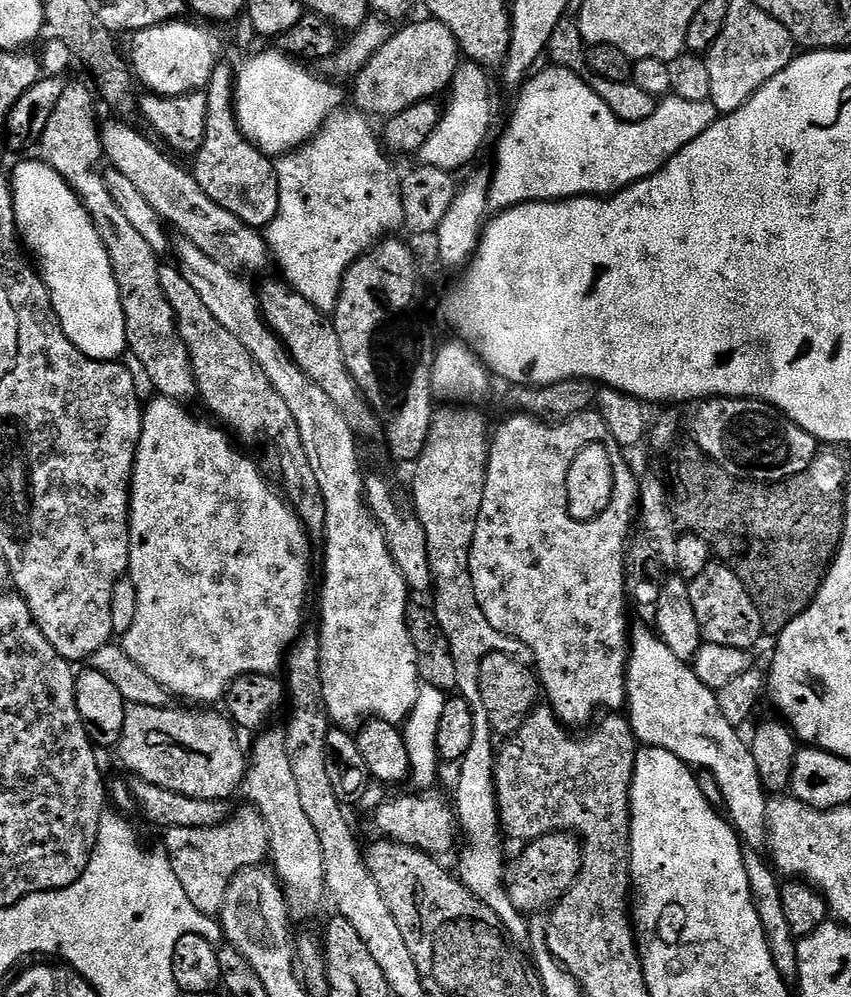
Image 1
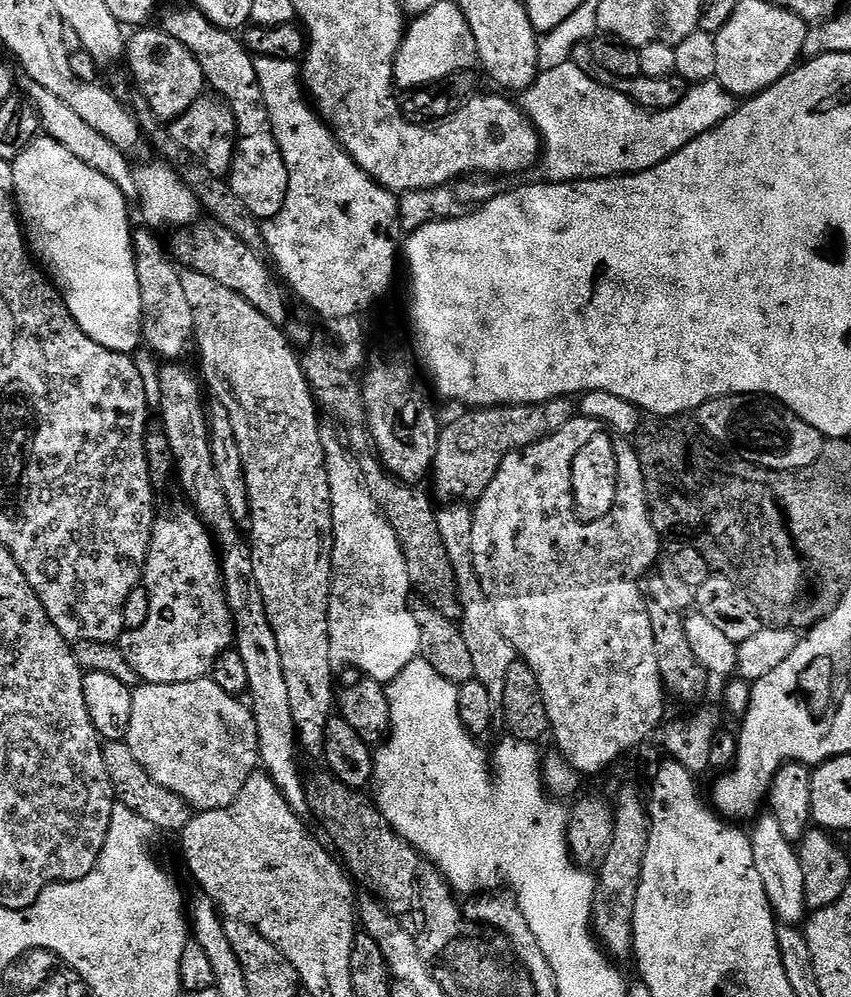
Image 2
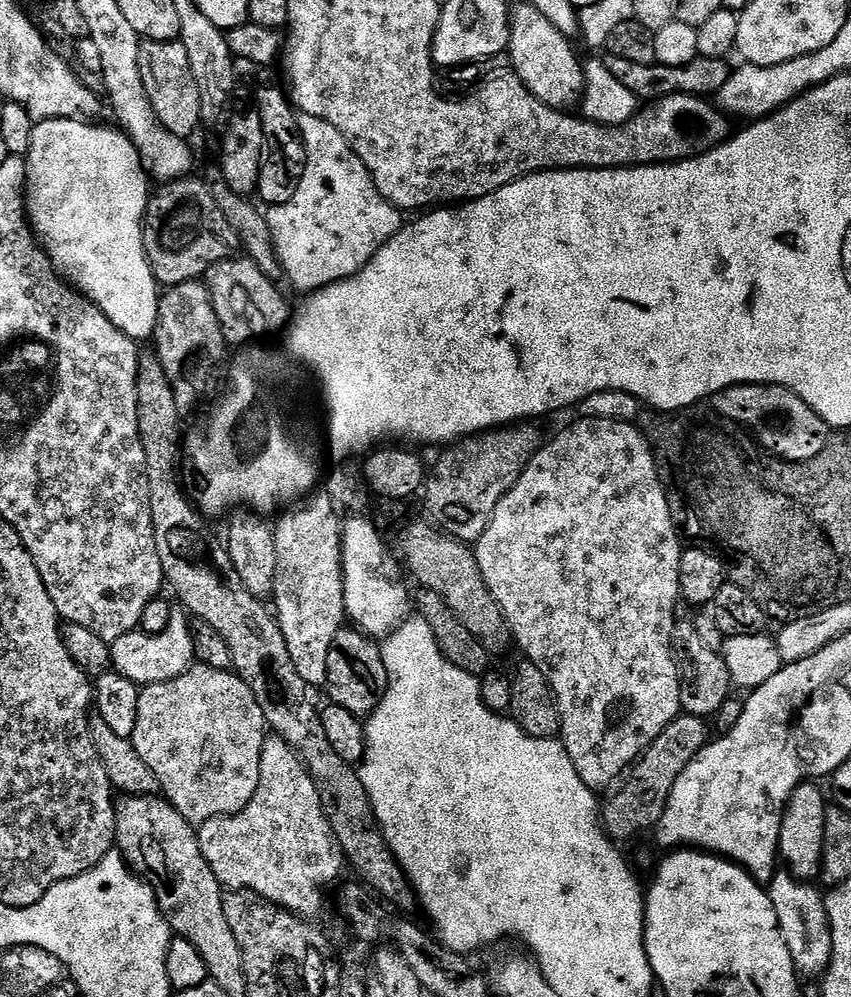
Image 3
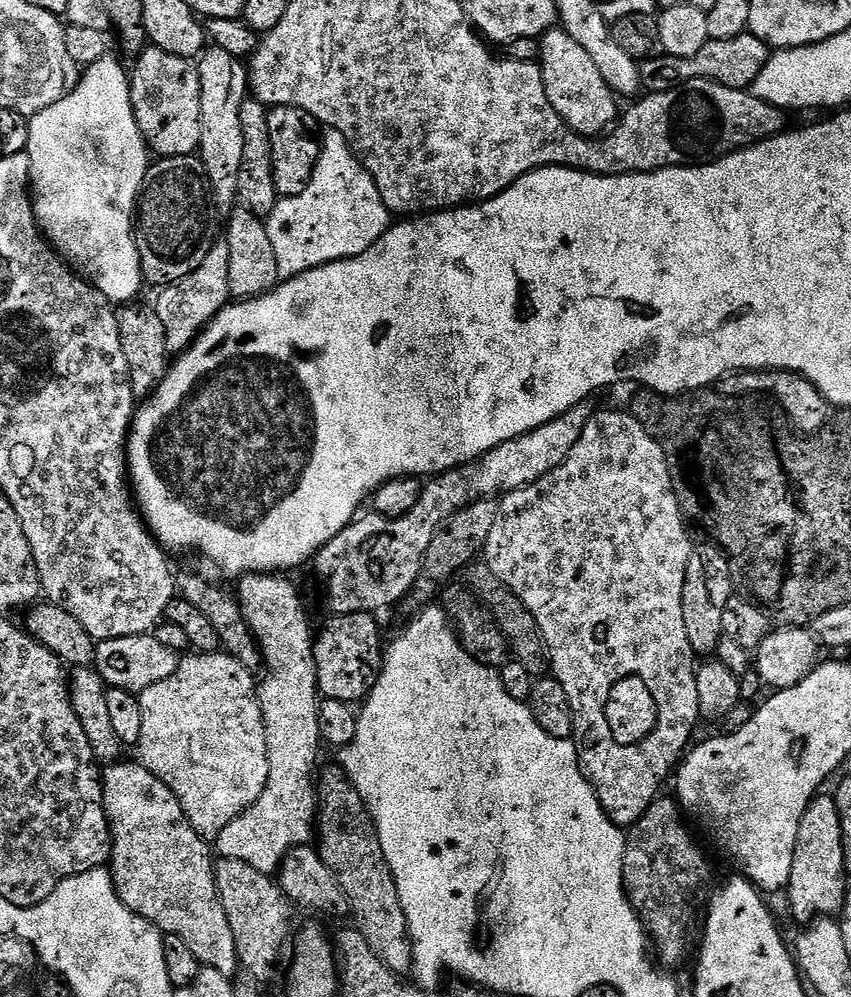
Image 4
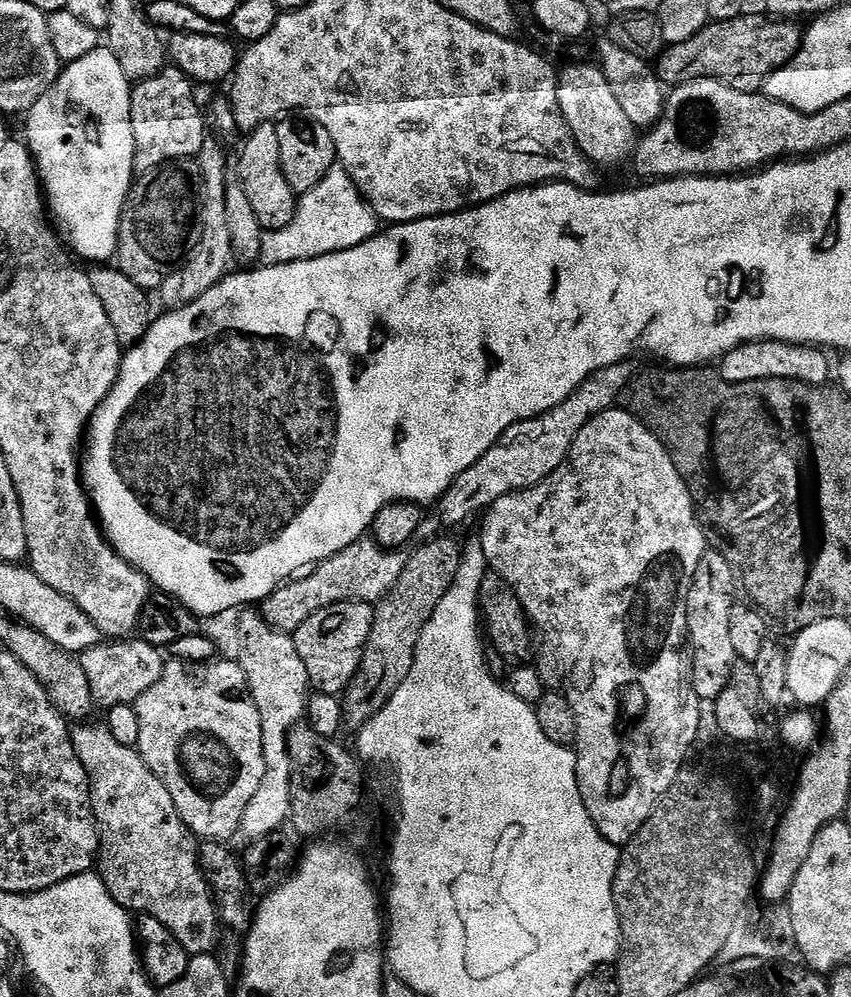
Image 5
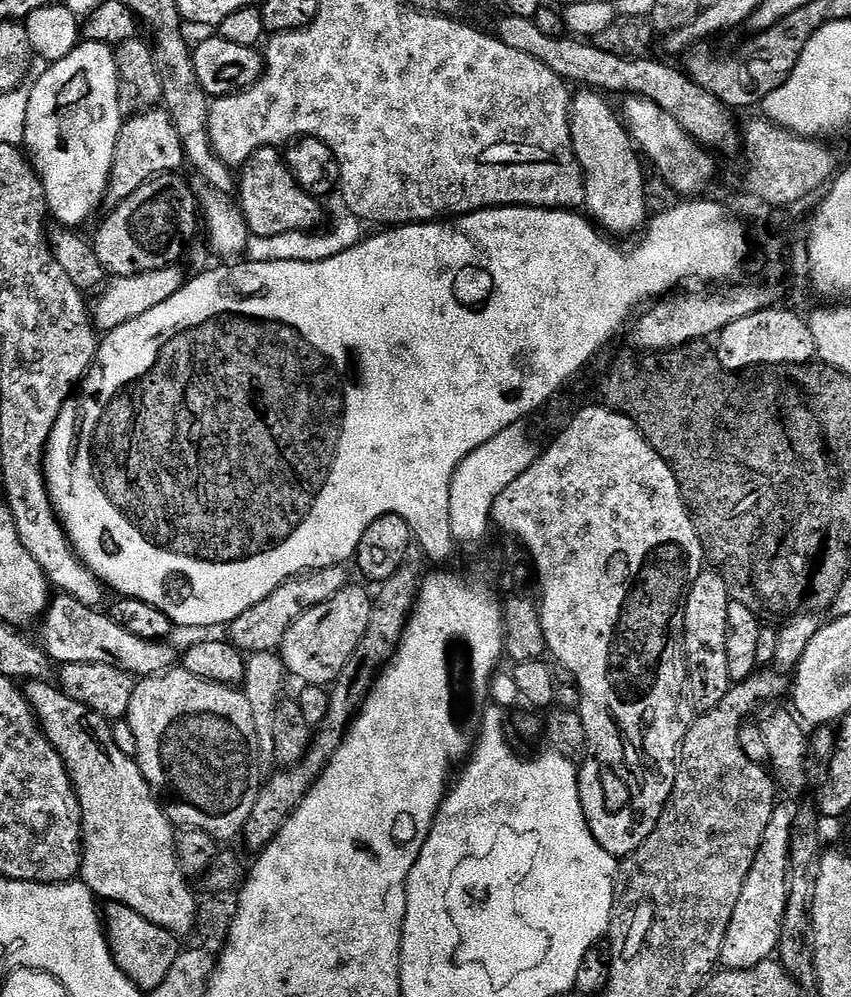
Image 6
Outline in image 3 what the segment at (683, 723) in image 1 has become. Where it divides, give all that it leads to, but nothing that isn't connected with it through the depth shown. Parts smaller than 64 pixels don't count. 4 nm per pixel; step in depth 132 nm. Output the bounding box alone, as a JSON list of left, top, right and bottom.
[766,870,832,977]

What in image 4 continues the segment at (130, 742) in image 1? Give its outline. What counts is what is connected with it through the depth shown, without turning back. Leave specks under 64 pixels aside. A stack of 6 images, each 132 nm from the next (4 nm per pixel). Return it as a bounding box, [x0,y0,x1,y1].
[138,651,268,838]

